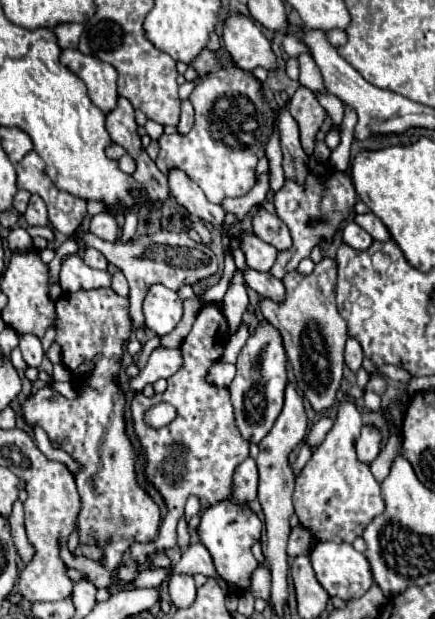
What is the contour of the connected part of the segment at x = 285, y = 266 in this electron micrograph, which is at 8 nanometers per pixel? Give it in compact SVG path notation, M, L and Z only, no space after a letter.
M334 170L334 172L330 172L326 186L320 186L320 182L312 174L308 176L304 186L296 184L292 180L286 180L284 188L280 192L276 192L274 204L276 204L278 218L290 228L290 234L292 234L292 246L288 250L288 258L284 258L284 260L278 258L276 264L272 266L272 276L284 278L284 274L296 270L296 266L302 258L310 256L310 250L320 240L328 240L334 236L340 222L348 216L350 208L356 204L356 192L354 192L350 178L344 172Z

